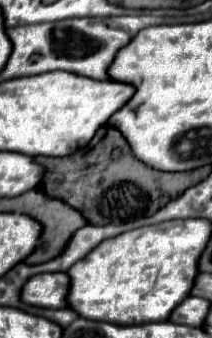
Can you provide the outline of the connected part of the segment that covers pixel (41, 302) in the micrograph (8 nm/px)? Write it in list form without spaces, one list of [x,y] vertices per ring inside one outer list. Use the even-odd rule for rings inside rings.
[[[45,272],[31,276],[21,288],[21,302],[39,308],[67,308],[69,278],[65,272]]]

